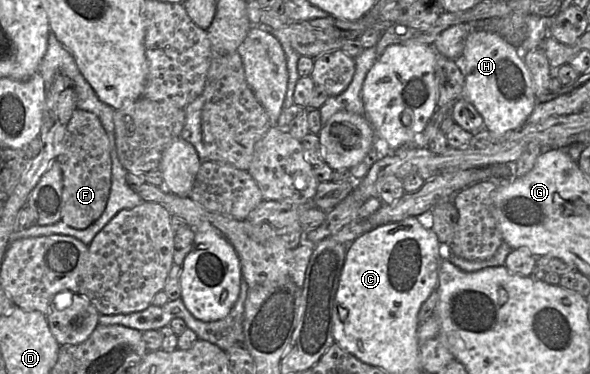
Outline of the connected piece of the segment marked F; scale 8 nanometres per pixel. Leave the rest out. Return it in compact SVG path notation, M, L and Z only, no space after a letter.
M77 108L67 124L56 156L63 176L63 209L61 219L69 227L83 230L104 212L111 188L109 140L99 118Z

